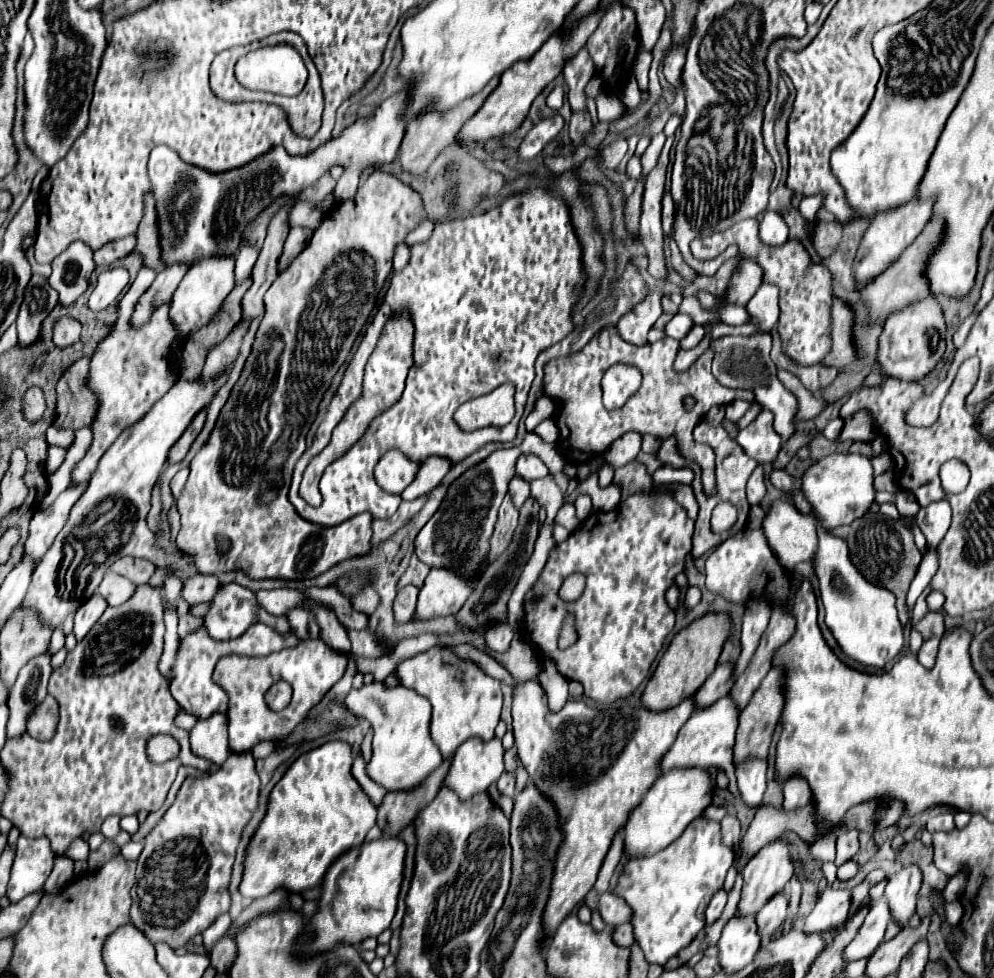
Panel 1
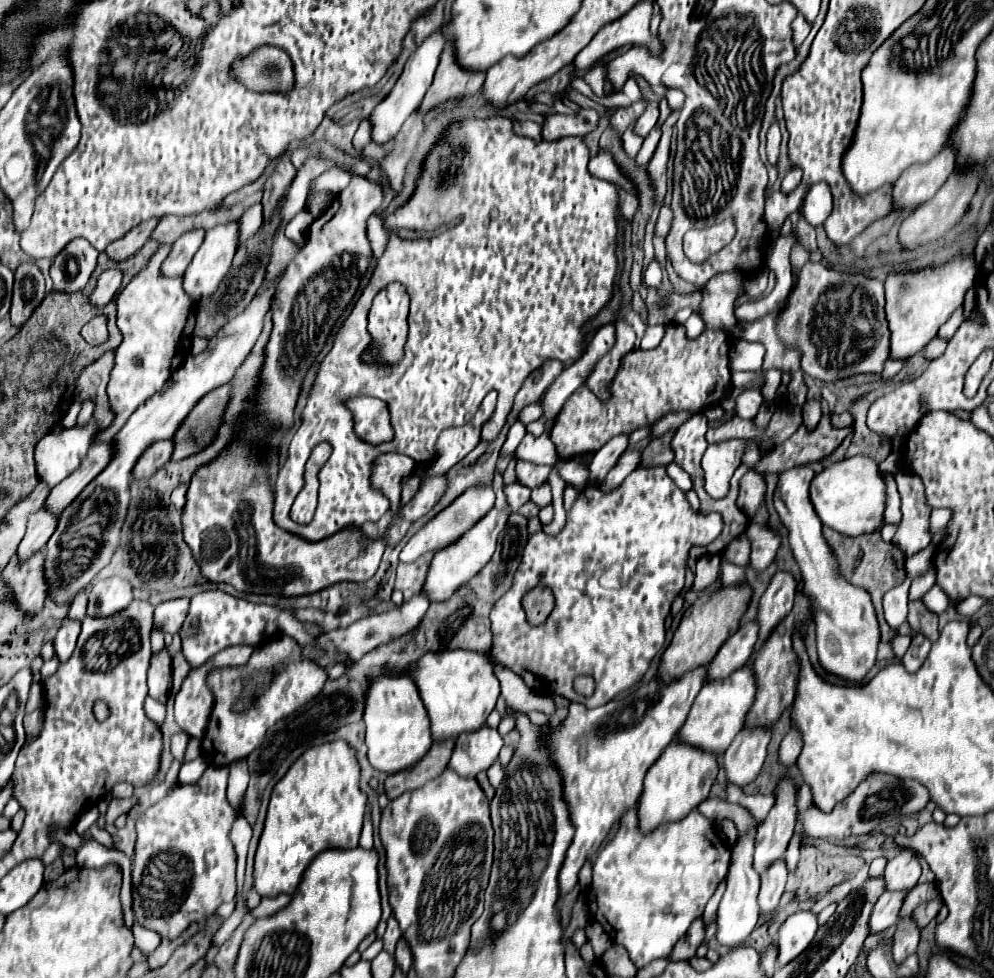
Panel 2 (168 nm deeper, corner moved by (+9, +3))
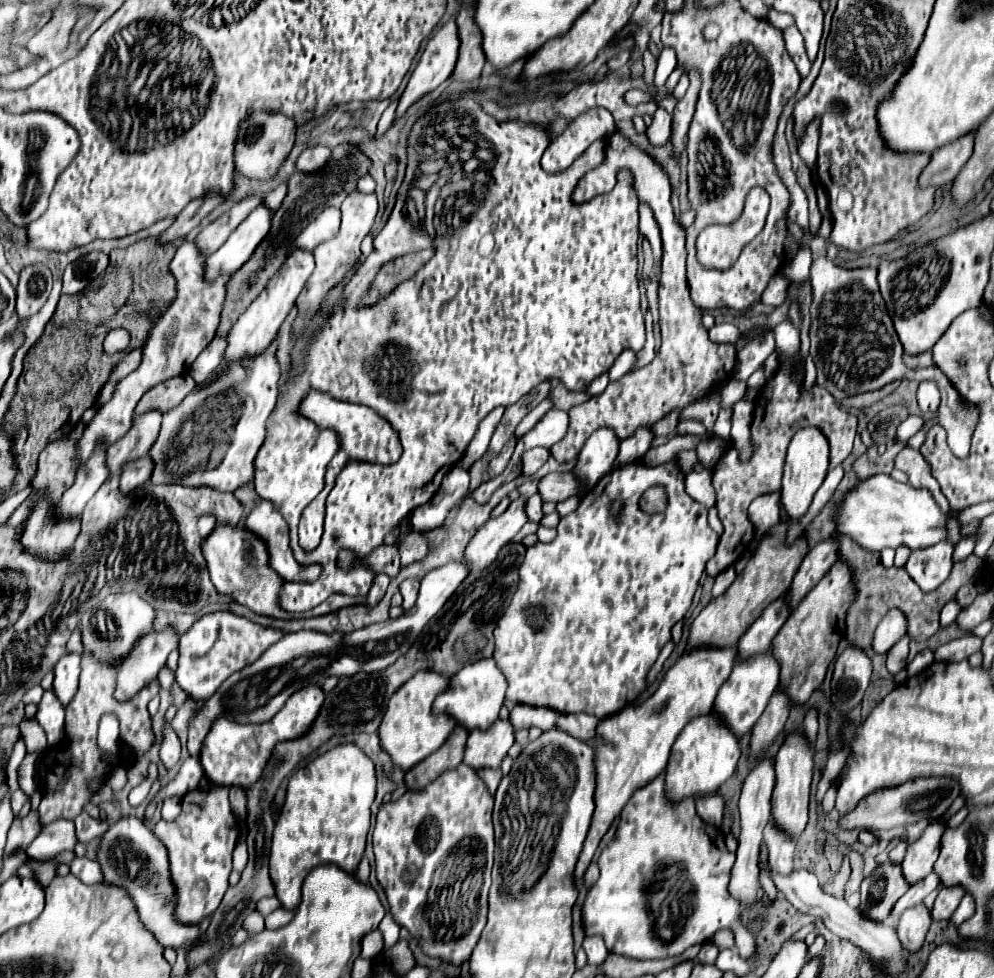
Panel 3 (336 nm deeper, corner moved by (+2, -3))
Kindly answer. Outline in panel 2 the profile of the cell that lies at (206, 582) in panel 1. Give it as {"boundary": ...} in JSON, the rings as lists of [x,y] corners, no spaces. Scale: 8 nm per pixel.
{"boundary":[[[191,597],[181,599],[169,599],[155,607],[155,625],[161,625],[165,633],[175,633],[183,625],[183,619],[187,617],[187,607],[191,603]]]}

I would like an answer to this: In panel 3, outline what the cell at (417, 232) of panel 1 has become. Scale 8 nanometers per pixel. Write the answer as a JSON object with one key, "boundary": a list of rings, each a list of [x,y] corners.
{"boundary":[[[326,145],[308,147],[300,153],[300,157],[296,161],[296,169],[302,173],[314,173],[320,167],[324,167],[328,159],[330,159],[330,149]]]}

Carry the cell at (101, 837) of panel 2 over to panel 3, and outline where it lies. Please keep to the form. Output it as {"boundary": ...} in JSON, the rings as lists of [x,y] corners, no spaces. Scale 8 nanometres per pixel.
{"boundary":[[[72,851],[70,853],[60,853],[56,857],[48,859],[48,861],[34,861],[34,859],[30,859],[30,867],[34,871],[34,879],[46,889],[48,883],[56,877],[56,867],[60,863],[66,863],[68,865],[72,859],[74,859],[74,853]]]}

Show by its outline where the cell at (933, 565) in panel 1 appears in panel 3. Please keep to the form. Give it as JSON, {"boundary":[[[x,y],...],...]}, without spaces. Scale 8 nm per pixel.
{"boundary":[[[890,609],[876,627],[872,639],[874,653],[886,653],[902,635],[906,635],[906,617],[898,609]]]}

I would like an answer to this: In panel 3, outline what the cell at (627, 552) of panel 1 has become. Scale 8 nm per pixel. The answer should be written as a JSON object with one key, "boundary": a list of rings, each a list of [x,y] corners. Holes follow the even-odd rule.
{"boundary":[[[642,461],[630,463],[630,465],[618,465],[614,471],[610,471],[606,477],[602,477],[598,481],[598,485],[594,485],[586,497],[582,497],[580,505],[576,511],[572,511],[570,515],[562,517],[556,531],[556,539],[552,543],[536,543],[526,551],[524,563],[520,565],[520,581],[518,581],[518,589],[512,597],[512,603],[508,605],[506,613],[498,619],[498,625],[494,629],[494,639],[496,639],[496,649],[494,649],[494,661],[498,665],[498,669],[506,675],[508,679],[508,691],[506,691],[506,699],[516,703],[516,705],[530,705],[530,707],[548,707],[556,713],[588,713],[594,715],[598,719],[608,717],[610,713],[618,713],[618,709],[624,709],[626,705],[630,705],[630,701],[634,701],[640,693],[642,687],[646,685],[646,675],[652,667],[652,663],[656,661],[660,649],[670,641],[670,629],[674,627],[674,623],[678,623],[686,611],[692,605],[692,597],[694,591],[698,587],[698,581],[704,573],[706,561],[716,553],[716,545],[718,545],[718,535],[712,531],[712,527],[708,525],[708,509],[698,503],[696,499],[692,499],[686,489],[684,489],[684,473],[680,469],[680,465],[676,461],[668,461],[656,467],[648,467]],[[662,485],[668,497],[668,505],[664,509],[664,513],[658,515],[648,515],[638,507],[640,495],[650,489]],[[614,499],[624,501],[624,507],[620,511],[620,517],[614,519],[610,513],[610,503]],[[530,607],[544,607],[546,613],[546,621],[542,625],[542,629],[534,629],[528,623],[528,615],[526,611]]]}

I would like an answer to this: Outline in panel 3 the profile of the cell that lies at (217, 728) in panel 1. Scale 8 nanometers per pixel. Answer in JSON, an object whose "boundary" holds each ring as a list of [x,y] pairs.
{"boundary":[[[171,705],[164,717],[162,725],[162,745],[160,745],[160,761],[164,763],[166,769],[172,769],[178,759],[180,759],[180,739],[176,737],[174,729],[171,727],[171,721],[176,714],[176,707]]]}

